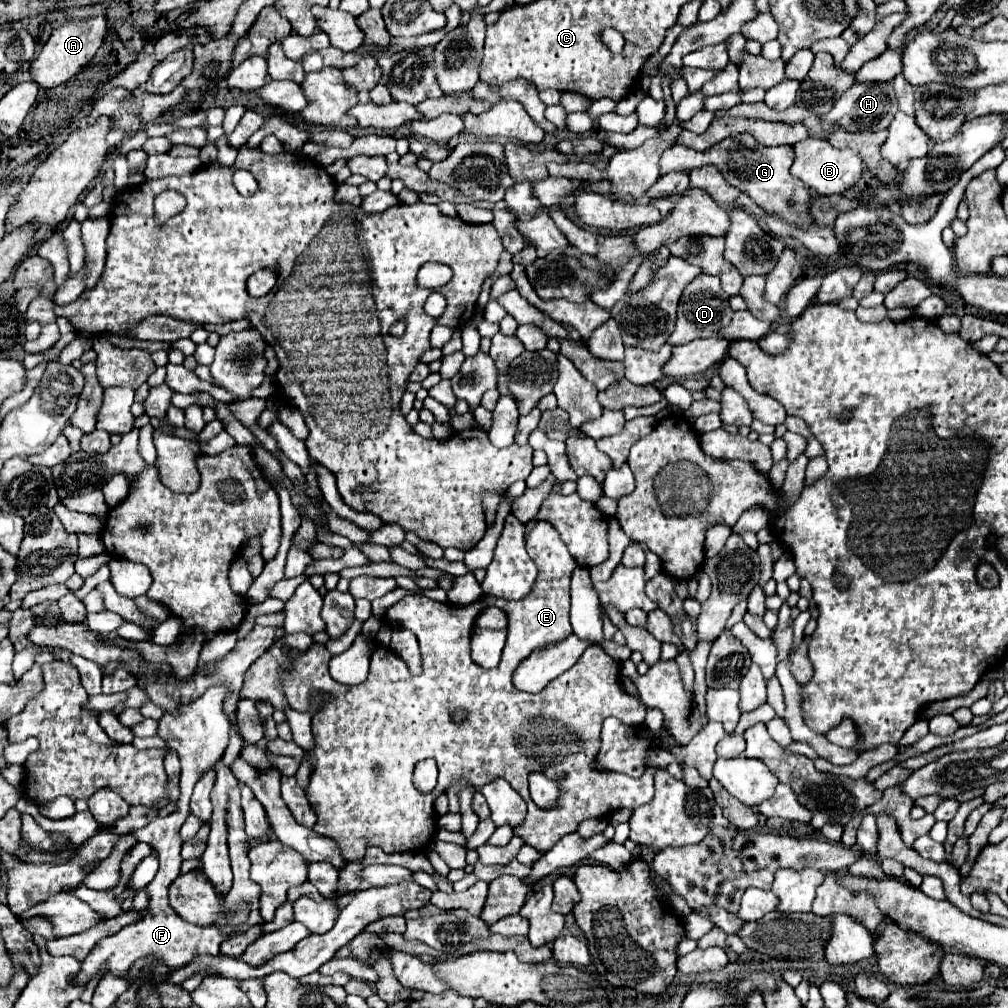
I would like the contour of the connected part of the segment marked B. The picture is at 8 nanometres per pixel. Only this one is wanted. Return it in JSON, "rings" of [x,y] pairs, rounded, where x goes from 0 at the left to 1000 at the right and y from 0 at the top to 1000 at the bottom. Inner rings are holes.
{"rings":[[[798,138],[798,140],[792,140],[788,144],[788,164],[784,168],[784,172],[798,180],[806,189],[813,191],[813,193],[827,193],[827,191],[837,191],[839,188],[847,186],[853,176],[855,176],[855,168],[857,168],[857,162],[853,158],[853,154],[845,148],[829,148],[825,146],[821,140],[817,138]]]}

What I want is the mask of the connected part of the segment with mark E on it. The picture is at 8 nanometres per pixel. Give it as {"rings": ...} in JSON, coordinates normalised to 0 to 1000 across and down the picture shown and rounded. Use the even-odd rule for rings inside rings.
{"rings":[[[534,517],[530,527],[524,531],[522,547],[534,561],[534,572],[524,592],[516,596],[492,594],[492,602],[504,610],[504,634],[498,648],[498,656],[492,664],[480,664],[472,660],[466,652],[468,620],[482,602],[490,600],[490,592],[480,590],[468,600],[452,602],[446,598],[429,596],[421,590],[403,590],[399,596],[395,596],[385,604],[383,618],[399,620],[415,632],[421,656],[421,664],[417,670],[407,670],[403,658],[399,658],[395,650],[383,646],[381,642],[373,642],[367,654],[365,674],[351,682],[335,680],[325,668],[325,658],[329,650],[321,640],[315,638],[310,638],[308,644],[292,656],[290,668],[280,670],[286,697],[294,705],[308,705],[312,688],[325,689],[325,695],[319,699],[319,703],[310,707],[310,727],[313,733],[313,741],[308,745],[308,749],[310,755],[313,753],[313,761],[312,769],[308,771],[304,789],[312,809],[315,811],[310,824],[331,832],[343,854],[347,856],[361,854],[361,844],[365,836],[359,836],[359,830],[365,832],[367,838],[373,838],[383,846],[421,844],[423,838],[433,828],[435,809],[431,805],[431,793],[437,787],[440,787],[444,777],[452,771],[462,771],[466,773],[468,779],[480,779],[484,775],[500,771],[508,779],[508,783],[514,785],[518,793],[524,797],[522,814],[510,820],[510,828],[516,830],[522,838],[530,840],[532,844],[544,844],[554,832],[558,832],[563,826],[569,826],[573,816],[579,813],[601,811],[617,801],[631,803],[647,793],[647,769],[649,769],[647,763],[641,763],[641,767],[635,773],[627,773],[617,767],[593,767],[587,761],[589,751],[595,743],[595,721],[601,711],[611,711],[617,717],[639,717],[641,709],[641,701],[637,701],[633,693],[629,693],[617,684],[615,658],[609,656],[597,642],[583,642],[581,648],[571,656],[571,660],[562,668],[558,668],[556,672],[552,672],[548,678],[544,678],[538,684],[538,688],[526,689],[510,682],[508,670],[514,658],[522,654],[522,650],[528,650],[530,644],[534,642],[554,638],[567,628],[563,606],[565,606],[565,570],[571,564],[569,553],[563,549],[554,527],[542,517]],[[450,703],[464,705],[464,711],[456,719],[448,717],[446,713]],[[423,751],[431,751],[435,755],[435,765],[437,765],[435,779],[427,787],[415,785],[409,775],[413,757]],[[526,765],[538,765],[546,773],[556,775],[558,789],[550,803],[538,805],[532,803],[532,799],[528,797],[524,787]]]}

